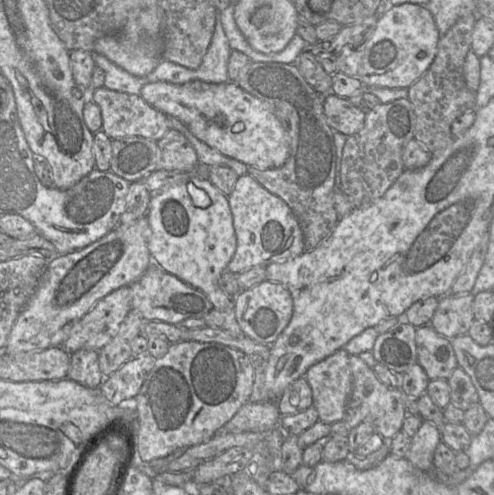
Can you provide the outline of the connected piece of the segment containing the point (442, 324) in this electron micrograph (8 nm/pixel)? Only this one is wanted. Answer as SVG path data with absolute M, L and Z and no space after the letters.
M471 293L442 296L429 325L449 340L466 335L475 321L473 300Z

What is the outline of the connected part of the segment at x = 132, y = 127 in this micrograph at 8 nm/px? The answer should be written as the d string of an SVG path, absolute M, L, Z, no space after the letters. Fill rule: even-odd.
M101 87L94 89L92 101L100 107L102 131L111 139L142 136L158 141L170 130L170 116L147 103L140 94L129 94Z

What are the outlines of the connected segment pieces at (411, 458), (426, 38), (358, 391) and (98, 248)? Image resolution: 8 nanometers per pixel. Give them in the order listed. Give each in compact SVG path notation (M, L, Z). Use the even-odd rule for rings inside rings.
M423 421L419 430L411 439L411 447L404 458L416 468L431 473L434 469L435 449L442 441L440 430L432 422Z
M394 5L378 19L374 33L361 48L362 65L355 77L365 87L408 89L431 65L440 37L433 15L424 5Z
M350 355L349 365L352 373L353 387L342 421L348 427L358 426L362 422L370 423L376 433L384 439L390 440L402 429L402 424L406 417L406 396L398 387L390 388L384 385L377 378L375 372L359 356Z
M145 216L134 223L120 223L84 248L49 259L34 294L11 329L5 351L20 353L62 346L72 327L100 299L122 286L132 284L152 264L148 233L149 222Z

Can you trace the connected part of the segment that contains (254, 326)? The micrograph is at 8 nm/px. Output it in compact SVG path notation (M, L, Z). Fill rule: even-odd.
M265 279L247 290L240 290L233 298L233 308L245 336L261 344L272 345L291 320L293 299L284 285Z

